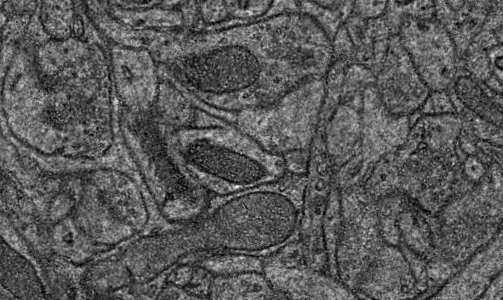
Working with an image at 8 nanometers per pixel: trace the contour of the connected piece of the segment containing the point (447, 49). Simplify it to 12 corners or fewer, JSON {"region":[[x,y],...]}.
{"region":[[406,16],[398,35],[428,88],[446,91],[455,45],[435,19]]}

